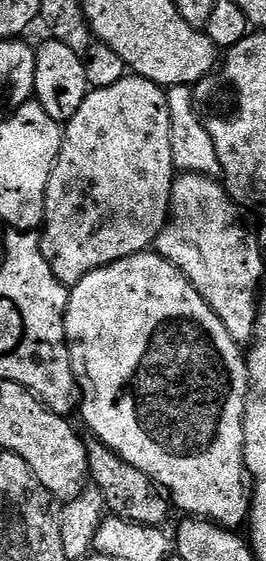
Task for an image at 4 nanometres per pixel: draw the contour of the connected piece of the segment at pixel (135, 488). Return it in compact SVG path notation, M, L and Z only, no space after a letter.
M95 438L89 439L87 446L88 474L91 483L98 490L102 490L111 515L120 516L130 522L138 522L142 526L158 528L167 525L168 508L170 509L169 497L153 484L151 478L142 474L142 470L136 470L134 466L130 466L130 462L123 460L102 441Z

